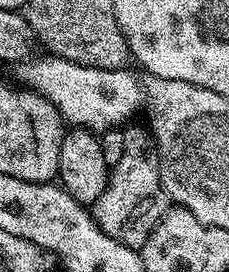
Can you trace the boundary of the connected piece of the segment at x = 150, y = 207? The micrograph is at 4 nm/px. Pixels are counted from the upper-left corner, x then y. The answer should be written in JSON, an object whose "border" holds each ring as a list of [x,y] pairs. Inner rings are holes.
{"border":[[[135,126],[126,127],[123,131],[123,152],[115,166],[108,173],[105,190],[97,202],[92,204],[91,213],[101,230],[105,230],[110,237],[131,248],[142,249],[147,241],[152,227],[147,224],[133,226],[132,220],[139,214],[150,216],[151,221],[158,221],[164,215],[169,204],[166,192],[160,185],[158,153],[148,129]]]}

